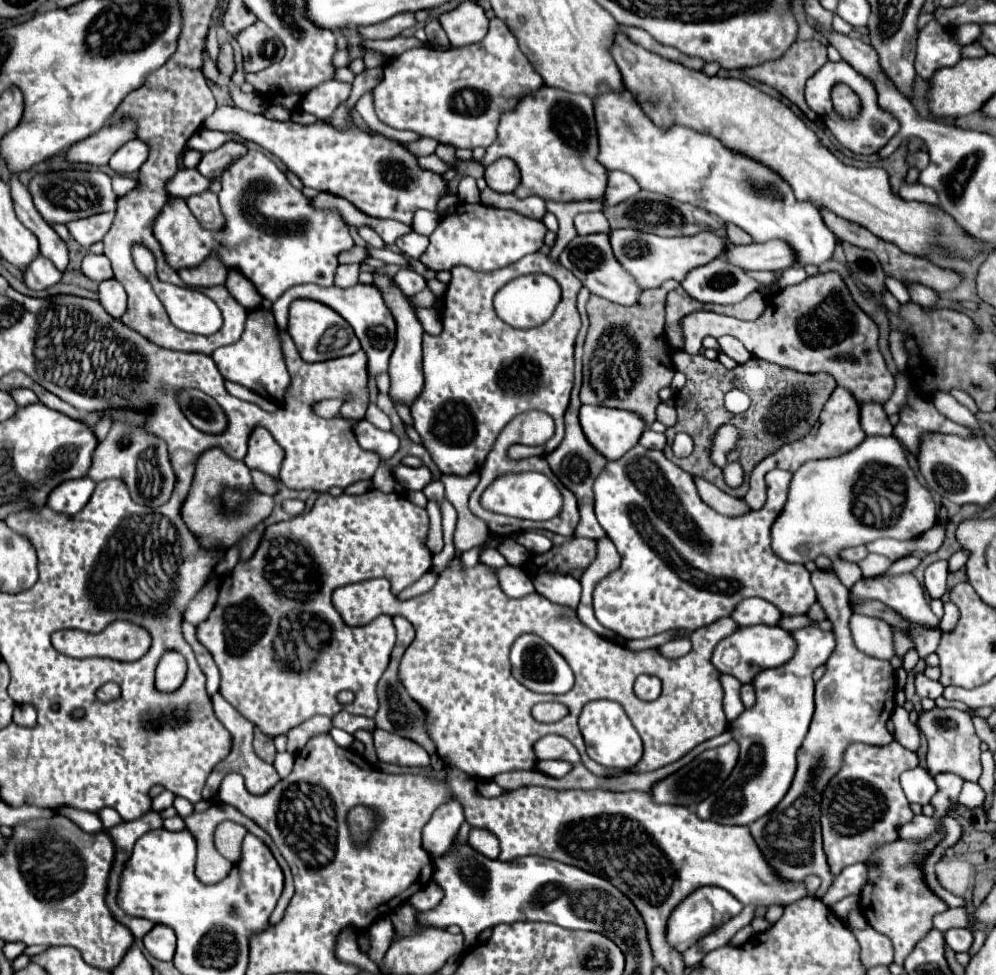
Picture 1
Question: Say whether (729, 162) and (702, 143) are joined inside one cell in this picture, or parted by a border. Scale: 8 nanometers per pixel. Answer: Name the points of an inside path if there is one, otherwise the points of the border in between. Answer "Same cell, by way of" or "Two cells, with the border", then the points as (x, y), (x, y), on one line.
Same cell, by way of (713, 158)

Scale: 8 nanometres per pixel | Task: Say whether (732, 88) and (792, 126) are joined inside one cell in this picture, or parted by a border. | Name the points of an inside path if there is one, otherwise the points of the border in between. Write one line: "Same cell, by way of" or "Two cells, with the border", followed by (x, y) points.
Same cell, by way of (759, 105)

